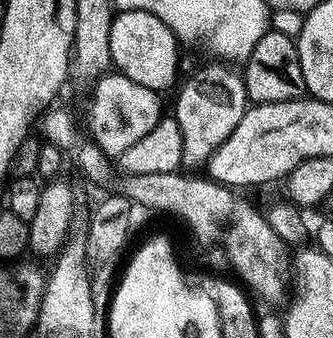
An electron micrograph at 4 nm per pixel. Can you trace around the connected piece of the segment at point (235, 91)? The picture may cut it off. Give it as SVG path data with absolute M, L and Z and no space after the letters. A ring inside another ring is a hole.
M213 62L206 68L201 68L185 85L180 85L181 94L177 98L175 117L179 130L182 132L182 154L184 163L201 165L239 126L245 109L250 107L251 101L245 89L245 78L225 62ZM226 64L226 65L225 65Z

